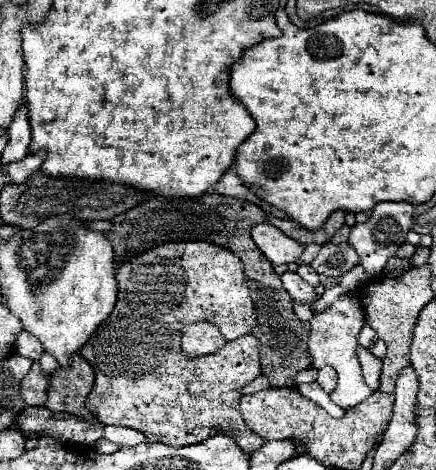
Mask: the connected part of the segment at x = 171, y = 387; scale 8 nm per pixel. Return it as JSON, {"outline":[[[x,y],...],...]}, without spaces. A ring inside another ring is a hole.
{"outline":[[[168,242],[168,244],[160,244],[160,246],[154,246],[134,258],[130,258],[126,264],[122,264],[118,268],[120,272],[116,272],[116,280],[118,280],[118,302],[114,306],[114,312],[98,326],[98,330],[92,334],[92,338],[88,340],[88,344],[80,350],[80,354],[90,362],[90,366],[94,368],[96,372],[96,382],[94,382],[94,390],[92,394],[88,396],[88,402],[86,406],[90,408],[92,414],[96,414],[96,418],[102,422],[102,424],[116,424],[116,426],[130,426],[138,432],[144,432],[148,442],[164,442],[164,444],[170,444],[170,446],[190,446],[190,444],[198,444],[202,440],[206,440],[208,436],[214,436],[214,432],[224,432],[224,436],[232,436],[234,440],[236,438],[242,438],[242,450],[246,454],[254,452],[256,448],[260,448],[264,444],[264,440],[260,436],[256,436],[242,420],[240,416],[240,410],[238,410],[238,400],[242,396],[242,388],[244,384],[256,380],[260,376],[260,362],[258,362],[258,340],[252,338],[252,336],[240,336],[232,342],[226,342],[224,348],[220,348],[218,352],[214,354],[204,354],[204,356],[196,356],[192,360],[186,360],[186,356],[182,354],[182,348],[180,348],[180,336],[182,336],[182,328],[186,324],[192,324],[192,322],[212,322],[212,306],[254,306],[252,302],[252,296],[250,296],[250,290],[248,290],[248,284],[246,284],[246,278],[244,278],[244,268],[242,268],[242,262],[236,258],[236,254],[232,254],[230,250],[218,246],[218,244],[212,244],[212,242]]]}

